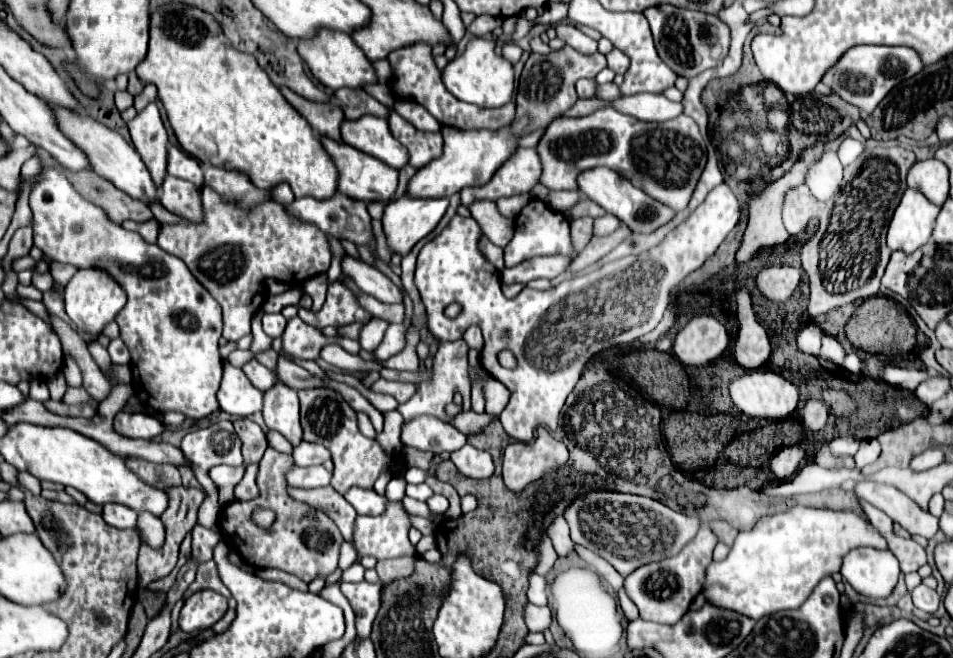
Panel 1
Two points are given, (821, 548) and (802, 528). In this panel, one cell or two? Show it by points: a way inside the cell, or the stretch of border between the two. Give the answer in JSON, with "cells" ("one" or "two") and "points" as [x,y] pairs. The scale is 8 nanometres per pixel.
{"cells":"one","points":[[814,538]]}

